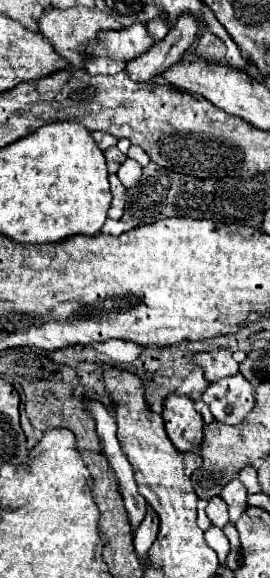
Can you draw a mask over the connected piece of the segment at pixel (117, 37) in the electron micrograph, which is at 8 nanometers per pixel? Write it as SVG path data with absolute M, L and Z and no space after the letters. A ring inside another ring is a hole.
M145 25L125 27L121 31L107 31L99 35L93 47L89 47L89 51L97 55L97 59L89 59L87 63L83 63L83 67L93 75L123 71L123 63L127 63L127 59L139 57L151 45L153 41Z

